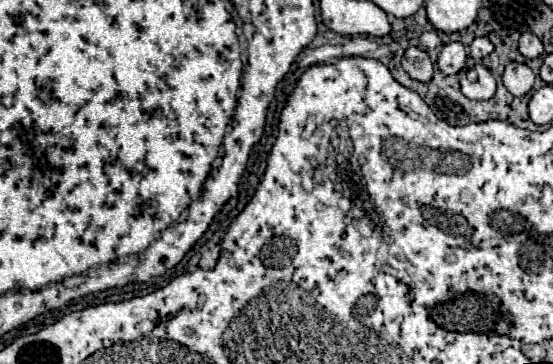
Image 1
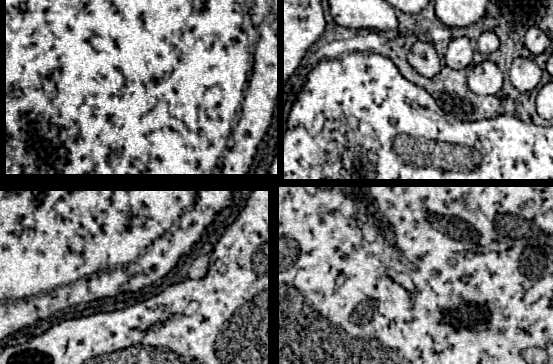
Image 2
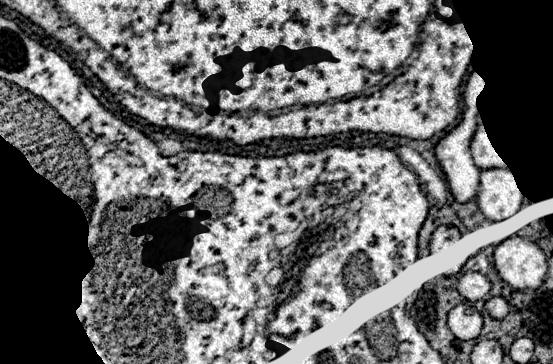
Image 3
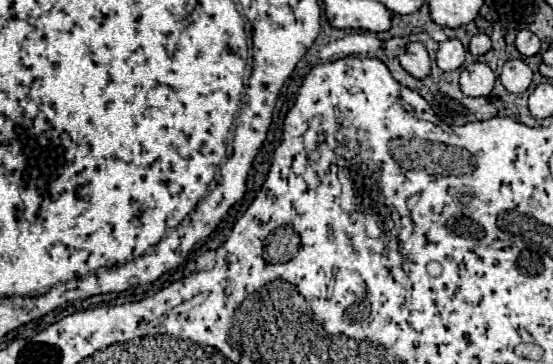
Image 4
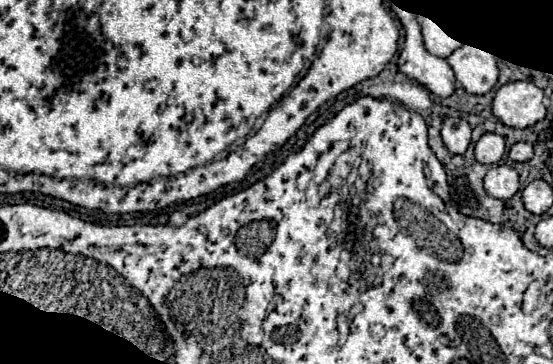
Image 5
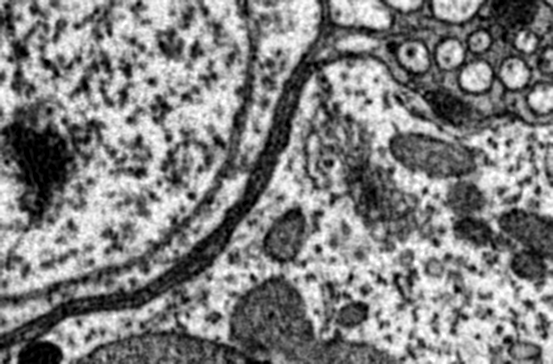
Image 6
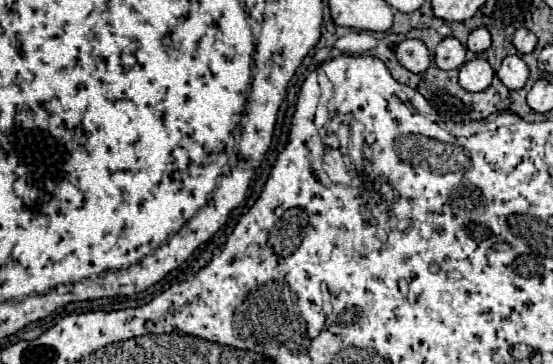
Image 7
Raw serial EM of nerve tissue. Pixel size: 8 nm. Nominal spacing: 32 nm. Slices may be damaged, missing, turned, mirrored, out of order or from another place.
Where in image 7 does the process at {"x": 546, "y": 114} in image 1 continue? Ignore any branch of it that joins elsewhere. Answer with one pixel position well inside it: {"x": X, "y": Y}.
{"x": 544, "y": 97}

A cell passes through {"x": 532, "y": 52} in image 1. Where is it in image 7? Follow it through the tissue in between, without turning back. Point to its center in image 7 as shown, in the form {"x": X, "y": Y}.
{"x": 524, "y": 40}

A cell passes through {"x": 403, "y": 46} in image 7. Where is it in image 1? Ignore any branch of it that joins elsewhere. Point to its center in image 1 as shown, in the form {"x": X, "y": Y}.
{"x": 416, "y": 62}

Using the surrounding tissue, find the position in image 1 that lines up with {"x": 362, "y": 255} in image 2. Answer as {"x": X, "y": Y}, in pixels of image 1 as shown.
{"x": 360, "y": 251}

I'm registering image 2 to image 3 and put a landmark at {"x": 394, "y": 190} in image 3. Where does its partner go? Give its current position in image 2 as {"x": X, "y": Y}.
{"x": 356, "y": 78}

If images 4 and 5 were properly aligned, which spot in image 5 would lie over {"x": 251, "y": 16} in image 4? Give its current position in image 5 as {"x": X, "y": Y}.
{"x": 330, "y": 23}

